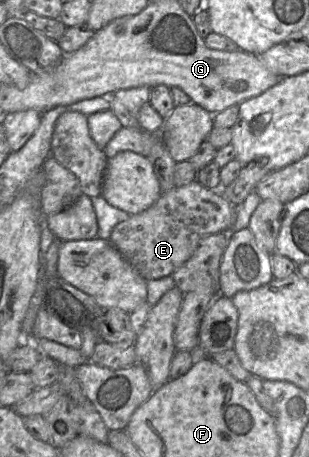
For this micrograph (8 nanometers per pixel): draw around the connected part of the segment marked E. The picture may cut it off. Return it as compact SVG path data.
M195 180L162 194L149 209L116 225L109 241L145 281L150 281L171 276L189 260L203 238L230 230L235 221L235 206Z

